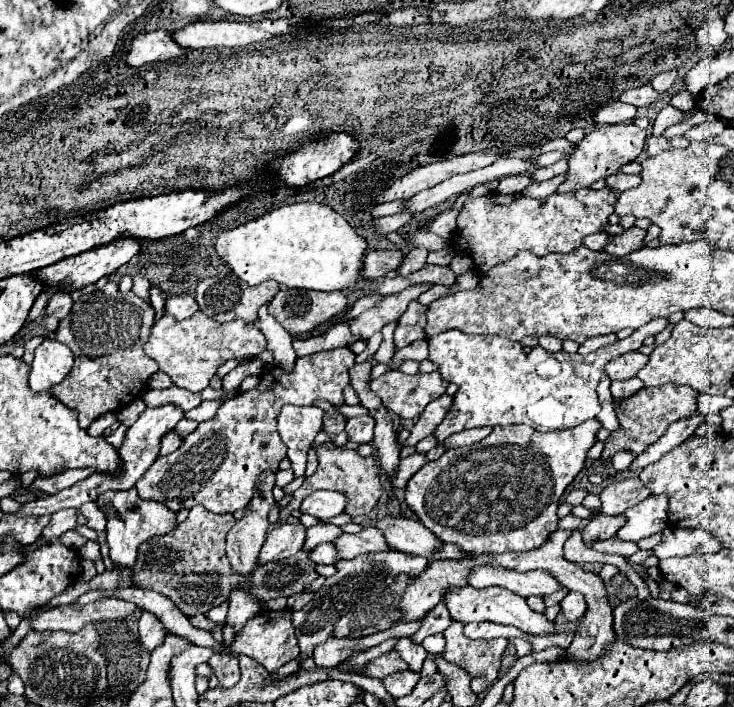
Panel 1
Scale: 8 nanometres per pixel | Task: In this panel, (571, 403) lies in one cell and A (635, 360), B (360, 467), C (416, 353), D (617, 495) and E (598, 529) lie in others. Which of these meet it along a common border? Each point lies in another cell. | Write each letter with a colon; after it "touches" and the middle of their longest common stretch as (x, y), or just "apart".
A: touches (617, 357)
B: apart
C: touches (428, 349)
D: apart
E: apart

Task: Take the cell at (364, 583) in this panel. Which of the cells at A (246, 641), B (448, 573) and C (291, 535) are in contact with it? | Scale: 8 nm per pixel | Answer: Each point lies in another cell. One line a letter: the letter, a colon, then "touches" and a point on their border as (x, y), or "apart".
A: touches (297, 645)
B: touches (421, 571)
C: apart

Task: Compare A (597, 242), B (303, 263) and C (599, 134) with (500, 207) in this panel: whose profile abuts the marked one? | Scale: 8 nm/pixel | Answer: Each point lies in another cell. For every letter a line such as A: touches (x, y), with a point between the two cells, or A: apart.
A: touches (589, 234)
B: apart
C: touches (573, 190)

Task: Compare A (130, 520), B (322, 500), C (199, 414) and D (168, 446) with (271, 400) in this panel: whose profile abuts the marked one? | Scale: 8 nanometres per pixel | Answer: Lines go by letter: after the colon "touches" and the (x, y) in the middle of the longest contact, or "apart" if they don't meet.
A: touches (153, 500)
B: apart
C: touches (214, 414)
D: touches (174, 450)

